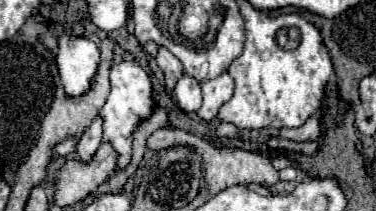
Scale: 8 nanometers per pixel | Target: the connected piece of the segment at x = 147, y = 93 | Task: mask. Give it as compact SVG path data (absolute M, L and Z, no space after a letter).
M123 60L111 68L111 92L99 116L103 118L103 142L109 142L117 152L117 170L129 166L131 162L131 144L133 134L141 122L145 122L155 110L153 88L147 72L141 68L137 60Z

